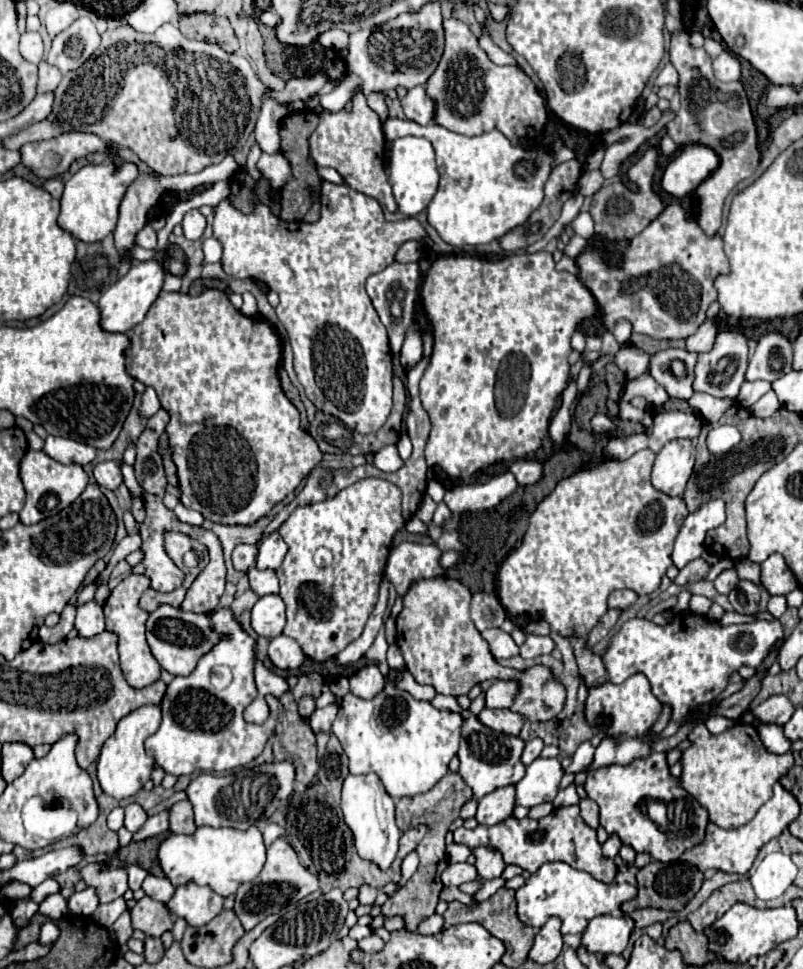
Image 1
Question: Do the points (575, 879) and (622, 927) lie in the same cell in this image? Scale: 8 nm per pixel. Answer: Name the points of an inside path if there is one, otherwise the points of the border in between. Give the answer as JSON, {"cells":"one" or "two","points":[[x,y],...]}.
{"cells":"two","points":[[583,935],[592,918],[596,918],[596,916],[616,914]]}

